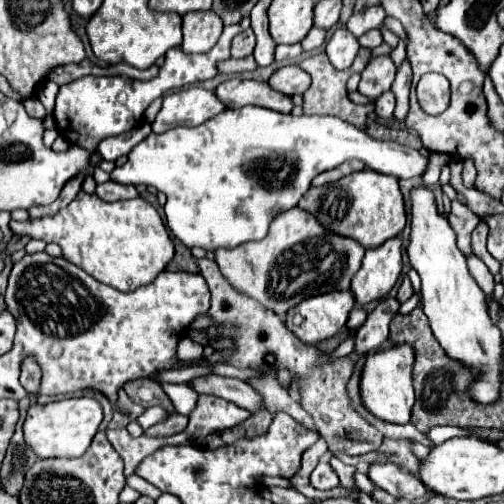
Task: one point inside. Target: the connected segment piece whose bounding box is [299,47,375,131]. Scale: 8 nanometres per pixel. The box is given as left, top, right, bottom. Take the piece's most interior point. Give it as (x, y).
(327, 95)

